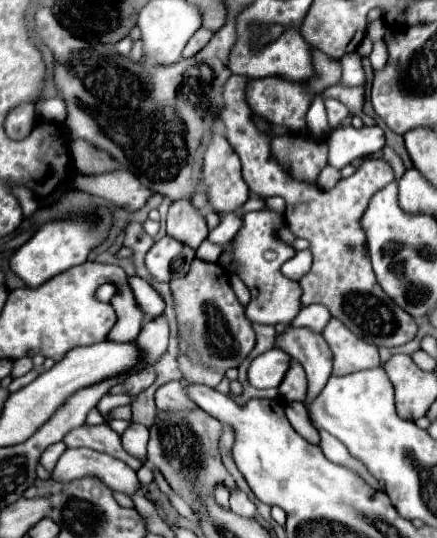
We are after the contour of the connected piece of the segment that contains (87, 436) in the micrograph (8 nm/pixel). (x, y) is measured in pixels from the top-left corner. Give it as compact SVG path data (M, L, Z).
M107 423L95 425L95 427L83 425L75 431L69 431L69 435L65 435L63 441L67 447L89 447L93 451L107 453L115 459L121 459L135 471L141 467L141 463L137 463L137 459L133 459L131 455L125 455L125 449L121 447L121 437Z

